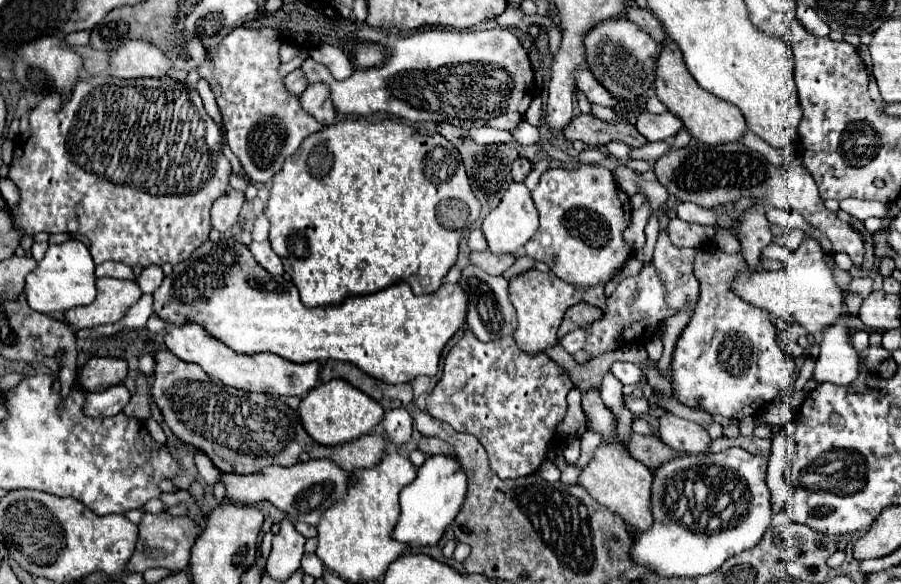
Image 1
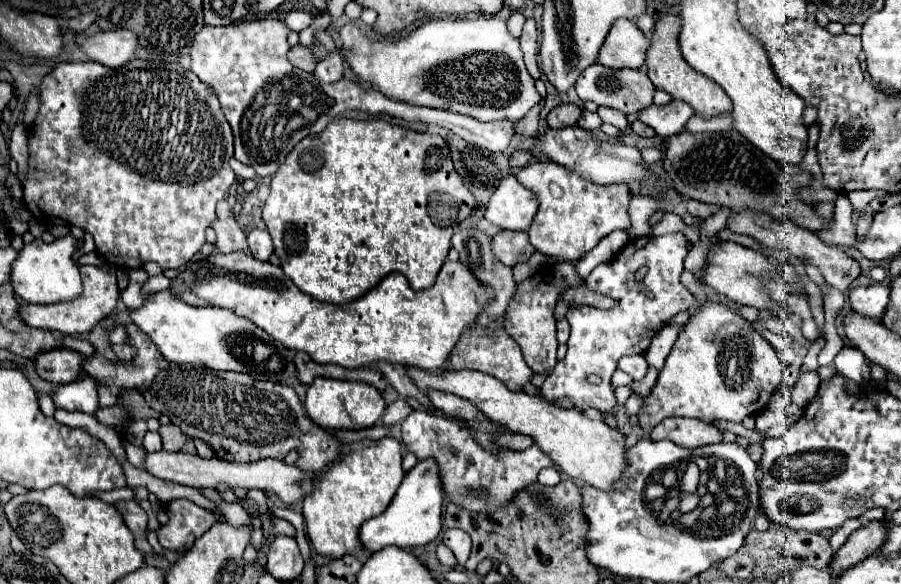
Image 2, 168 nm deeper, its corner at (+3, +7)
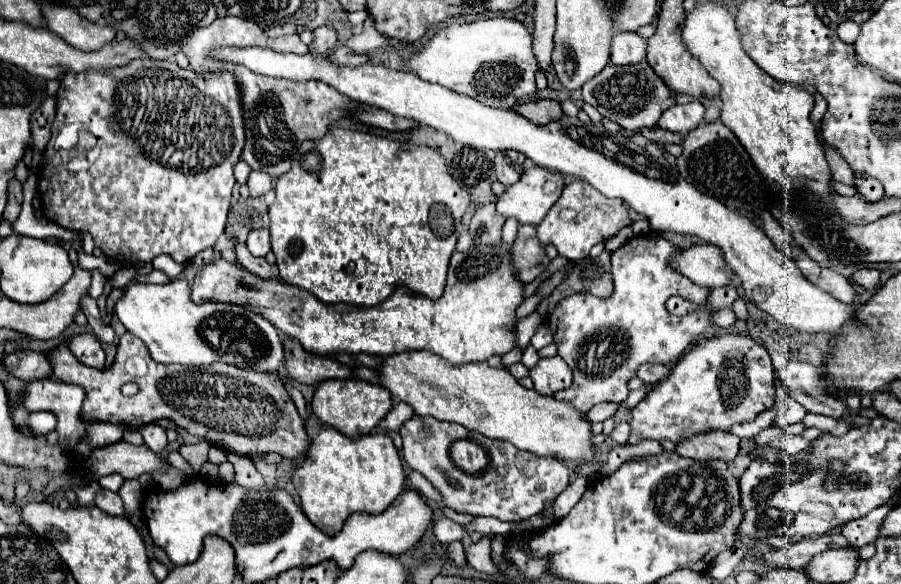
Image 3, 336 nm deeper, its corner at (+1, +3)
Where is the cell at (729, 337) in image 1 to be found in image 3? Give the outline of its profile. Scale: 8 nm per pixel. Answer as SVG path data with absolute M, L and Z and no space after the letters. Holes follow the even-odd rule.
M738 334L700 340L678 360L672 374L662 384L656 384L632 410L628 444L638 444L646 438L680 444L694 434L728 430L732 424L750 422L772 404L774 370L762 344Z

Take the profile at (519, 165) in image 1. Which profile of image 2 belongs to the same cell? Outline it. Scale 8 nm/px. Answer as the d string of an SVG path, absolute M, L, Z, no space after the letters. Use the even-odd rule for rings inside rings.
M516 150L516 152L512 152L512 156L510 156L510 166L512 166L514 170L520 170L520 168L524 168L530 160L532 160L532 152L528 152L528 150Z

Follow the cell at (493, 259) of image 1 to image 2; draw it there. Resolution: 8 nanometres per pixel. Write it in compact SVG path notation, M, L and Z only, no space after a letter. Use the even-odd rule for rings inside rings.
M498 232L492 238L492 254L506 266L514 266L518 262L526 262L532 256L534 248L528 242L526 232Z

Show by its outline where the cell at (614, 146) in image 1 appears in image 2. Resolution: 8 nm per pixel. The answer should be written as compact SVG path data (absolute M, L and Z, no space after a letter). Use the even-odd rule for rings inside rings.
M584 110L584 116L580 118L580 126L584 126L586 130L592 130L592 132L598 132L600 126L602 126L602 120L596 112L586 112Z

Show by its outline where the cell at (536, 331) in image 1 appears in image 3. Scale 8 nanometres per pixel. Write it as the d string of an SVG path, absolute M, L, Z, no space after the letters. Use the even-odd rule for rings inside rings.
M560 356L538 360L538 364L530 370L530 378L534 382L534 390L542 396L552 396L572 384L572 372Z

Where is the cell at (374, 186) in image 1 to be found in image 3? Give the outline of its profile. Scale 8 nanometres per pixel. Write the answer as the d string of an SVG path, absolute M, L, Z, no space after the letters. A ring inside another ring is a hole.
M332 128L328 130L316 144L314 152L320 156L318 170L296 170L296 160L292 164L292 170L286 172L276 182L276 200L270 206L270 234L272 234L272 252L276 254L276 266L280 270L280 278L286 284L300 286L308 292L312 292L320 302L324 304L356 304L356 306L376 306L382 300L386 300L398 286L404 286L416 294L428 296L428 298L440 298L446 284L446 272L448 272L448 260L456 248L456 234L454 234L454 212L466 212L470 204L470 194L462 190L458 182L452 180L452 176L446 170L444 158L438 150L430 146L414 146L414 150L404 150L402 144L380 138L368 132L356 132L356 130L344 130L344 128ZM436 226L444 226L444 234L436 230ZM366 266L366 268L364 268Z

